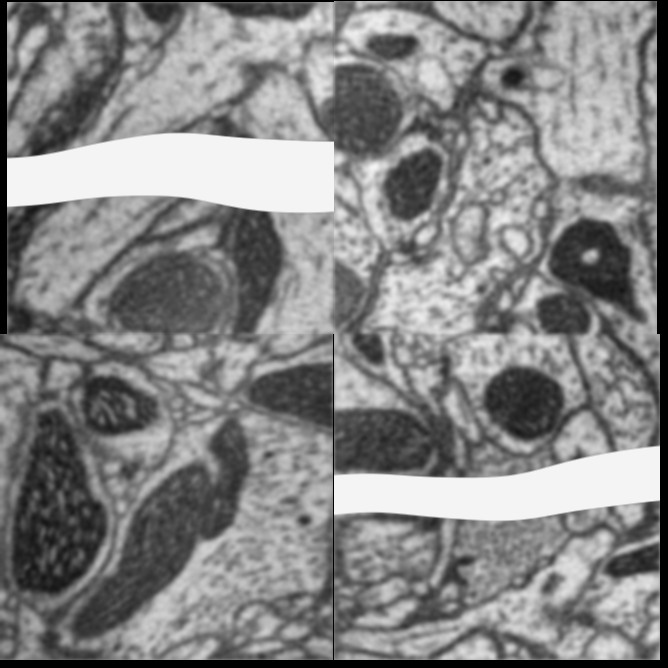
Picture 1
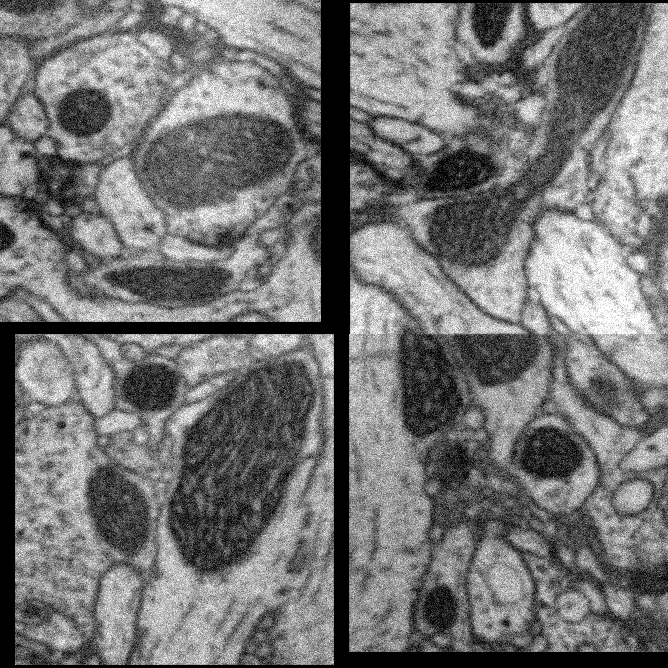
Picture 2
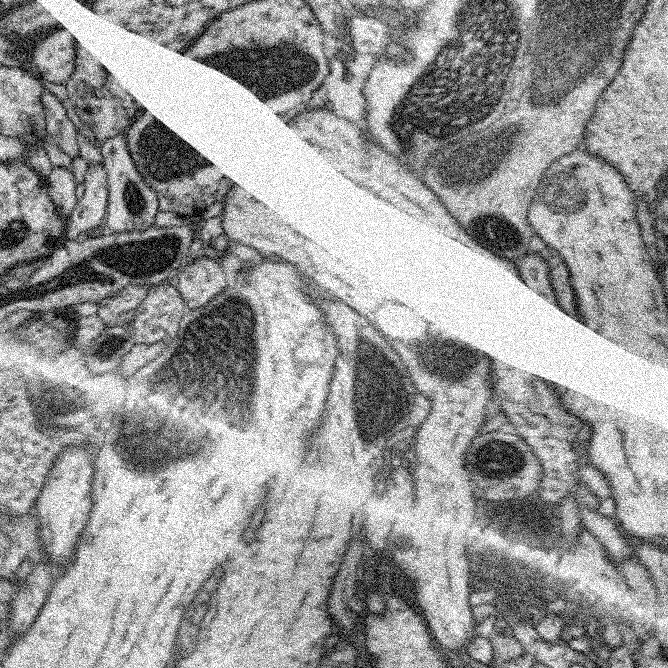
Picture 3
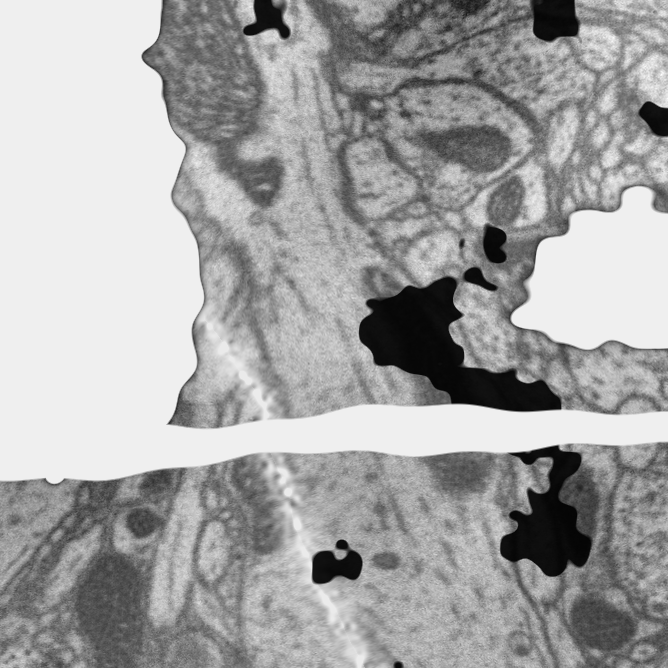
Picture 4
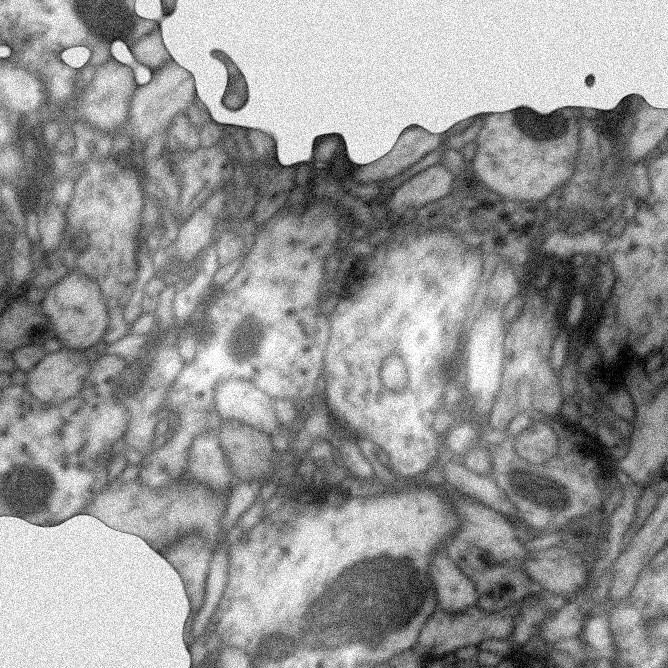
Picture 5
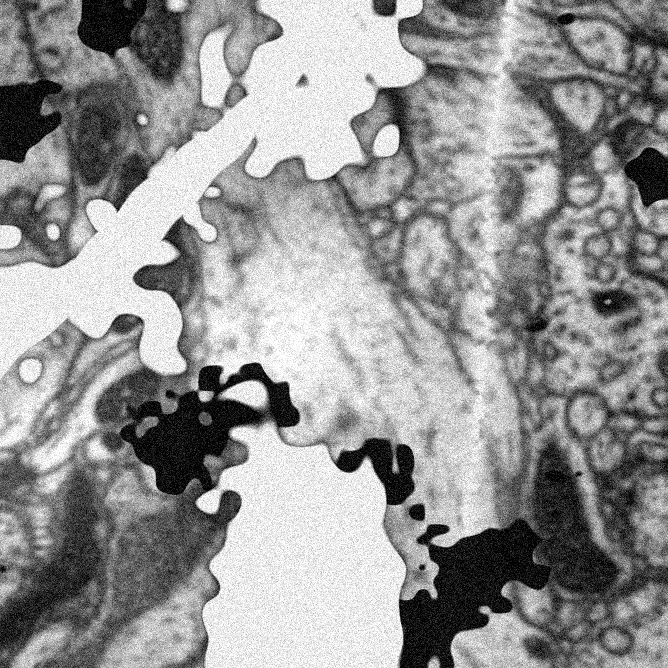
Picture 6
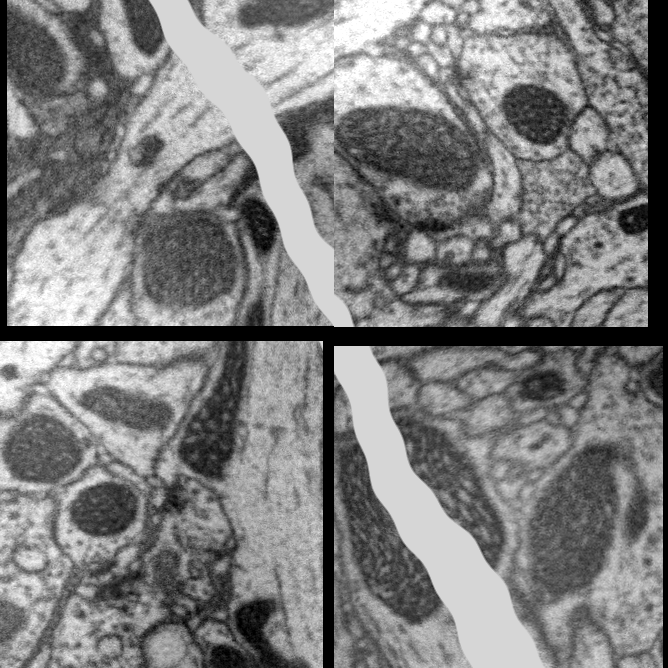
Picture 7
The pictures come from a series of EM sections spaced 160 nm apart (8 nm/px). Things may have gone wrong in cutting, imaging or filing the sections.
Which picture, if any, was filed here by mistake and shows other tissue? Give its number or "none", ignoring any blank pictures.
5

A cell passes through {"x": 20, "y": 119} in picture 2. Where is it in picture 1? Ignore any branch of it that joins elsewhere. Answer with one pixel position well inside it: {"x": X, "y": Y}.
{"x": 583, "y": 444}

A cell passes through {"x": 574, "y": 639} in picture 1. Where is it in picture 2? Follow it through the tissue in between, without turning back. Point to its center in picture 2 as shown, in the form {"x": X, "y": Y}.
{"x": 94, "y": 379}

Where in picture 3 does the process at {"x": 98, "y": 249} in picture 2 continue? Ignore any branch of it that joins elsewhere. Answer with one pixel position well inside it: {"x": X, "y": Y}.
{"x": 93, "y": 209}

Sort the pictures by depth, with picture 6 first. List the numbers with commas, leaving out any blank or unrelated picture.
6, 4, 3, 2, 7, 1

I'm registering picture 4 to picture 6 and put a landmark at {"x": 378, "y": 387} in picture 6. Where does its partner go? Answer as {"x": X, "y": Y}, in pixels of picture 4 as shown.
{"x": 385, "y": 378}

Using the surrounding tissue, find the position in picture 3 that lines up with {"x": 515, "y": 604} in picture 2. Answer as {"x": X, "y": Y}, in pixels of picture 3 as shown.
{"x": 439, "y": 576}

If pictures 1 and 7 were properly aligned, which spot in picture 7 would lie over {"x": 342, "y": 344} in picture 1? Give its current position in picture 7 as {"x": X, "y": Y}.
{"x": 371, "y": 41}

